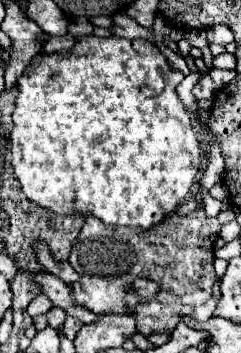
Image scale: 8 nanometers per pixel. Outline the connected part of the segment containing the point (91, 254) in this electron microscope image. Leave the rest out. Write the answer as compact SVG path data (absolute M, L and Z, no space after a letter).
M197 208L195 212L185 216L173 214L169 220L157 224L147 232L143 232L141 228L107 226L95 216L87 216L67 258L67 262L79 272L79 280L69 286L71 298L75 300L75 304L95 314L123 314L123 296L127 286L135 278L153 278L163 286L163 292L159 292L153 302L137 306L137 332L147 336L151 332L173 330L177 318L173 314L173 300L213 300L211 286L217 278L213 270L213 244L219 238L219 232L219 220L209 218L203 208Z

